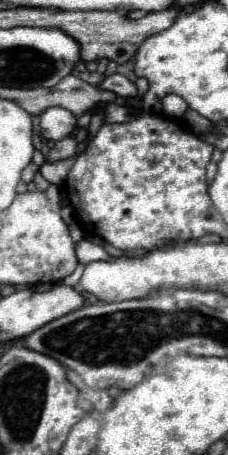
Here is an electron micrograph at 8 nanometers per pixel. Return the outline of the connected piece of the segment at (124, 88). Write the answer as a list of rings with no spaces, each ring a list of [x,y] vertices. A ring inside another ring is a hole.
[[[118,73],[106,77],[98,87],[100,87],[100,89],[106,89],[106,91],[112,91],[112,93],[116,93],[116,95],[120,95],[120,97],[136,97],[136,95],[138,95],[136,85],[134,85],[128,77],[118,75]]]

